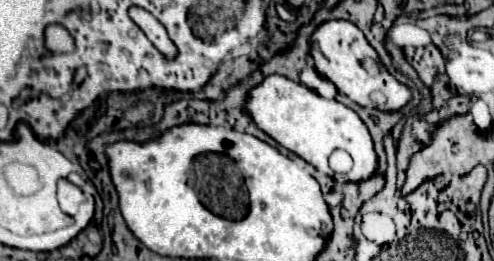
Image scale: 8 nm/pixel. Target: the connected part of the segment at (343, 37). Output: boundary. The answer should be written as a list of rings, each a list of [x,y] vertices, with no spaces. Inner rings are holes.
[[[332,20],[322,24],[312,36],[310,56],[314,60],[314,68],[324,78],[328,78],[338,88],[338,92],[346,94],[350,100],[364,108],[398,112],[412,100],[412,90],[384,68],[378,52],[368,44],[362,30],[352,22]]]

